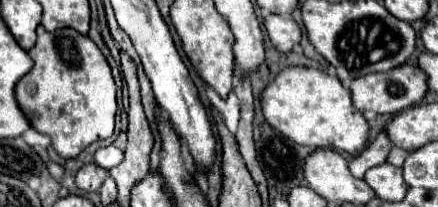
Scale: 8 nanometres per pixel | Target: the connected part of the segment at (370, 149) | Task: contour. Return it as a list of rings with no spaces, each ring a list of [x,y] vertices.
[[[384,132],[378,134],[378,138],[368,144],[360,154],[354,156],[354,160],[350,162],[350,172],[354,178],[364,178],[366,170],[372,166],[380,166],[386,162],[386,156],[392,148],[392,142],[388,140],[388,136]]]

